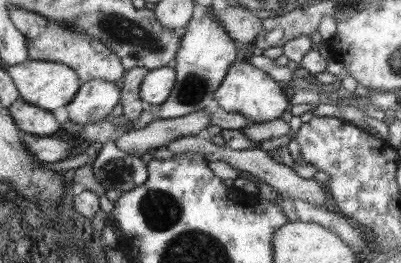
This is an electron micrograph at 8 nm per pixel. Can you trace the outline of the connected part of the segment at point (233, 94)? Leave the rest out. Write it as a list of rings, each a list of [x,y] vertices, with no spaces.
[[[243,58],[240,63],[235,63],[228,71],[222,86],[215,92],[214,105],[219,106],[228,113],[239,113],[253,123],[266,123],[278,119],[288,109],[290,96],[283,91],[283,86],[278,85],[268,73],[250,65]]]

